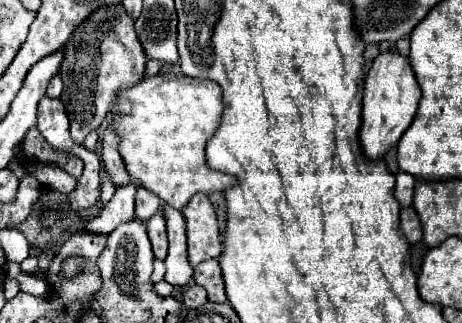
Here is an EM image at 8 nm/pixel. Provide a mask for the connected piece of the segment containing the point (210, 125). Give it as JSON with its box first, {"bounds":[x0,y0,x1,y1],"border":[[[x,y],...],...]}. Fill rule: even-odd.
{"bounds":[111,73,237,209],"border":[[[175,73],[147,77],[147,79],[139,81],[137,85],[123,89],[119,93],[117,103],[113,105],[111,113],[115,115],[113,127],[121,135],[119,151],[125,159],[131,179],[135,179],[141,187],[149,189],[157,197],[161,197],[161,201],[169,203],[171,207],[183,209],[191,201],[191,197],[197,193],[205,193],[205,195],[225,193],[227,189],[231,189],[235,185],[235,181],[237,181],[235,177],[211,169],[205,159],[205,145],[219,129],[221,115],[223,115],[223,91],[221,91],[219,83],[207,81],[207,79],[205,81],[193,79],[193,77],[185,77],[185,75],[179,77]]]}

